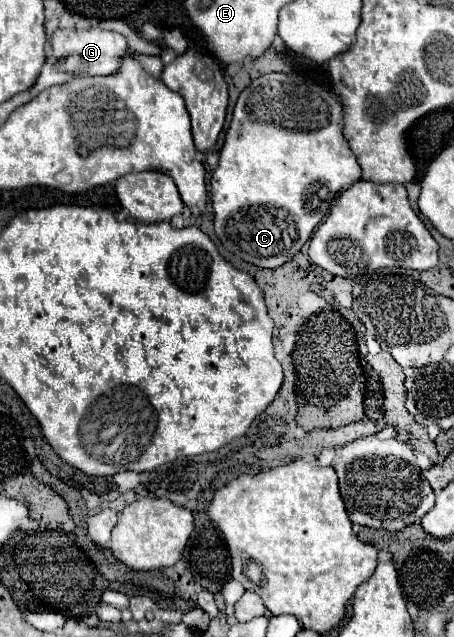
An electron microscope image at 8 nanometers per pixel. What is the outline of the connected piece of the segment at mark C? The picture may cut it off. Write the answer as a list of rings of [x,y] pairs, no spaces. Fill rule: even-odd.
[[[263,74],[241,92],[225,134],[219,166],[211,176],[211,208],[217,238],[229,252],[261,268],[277,268],[291,260],[325,218],[339,190],[361,180],[357,158],[351,154],[343,134],[339,100],[323,88],[287,82],[283,76]]]

